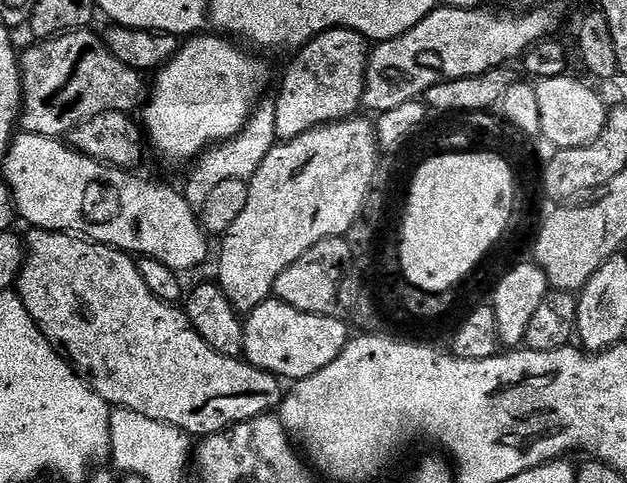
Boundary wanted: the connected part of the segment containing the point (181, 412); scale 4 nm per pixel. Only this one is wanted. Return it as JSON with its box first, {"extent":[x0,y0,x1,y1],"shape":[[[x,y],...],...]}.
{"extent":[17,228,285,439],"shape":[[[32,228],[30,232],[31,234],[26,234],[25,237],[27,256],[23,272],[17,282],[17,296],[22,301],[25,311],[29,311],[29,315],[45,335],[45,339],[49,339],[53,348],[62,353],[75,366],[75,372],[80,377],[84,377],[88,385],[93,387],[93,391],[97,391],[97,395],[101,395],[101,399],[105,399],[108,405],[137,411],[137,415],[145,415],[154,421],[164,421],[165,424],[182,429],[184,433],[194,435],[199,439],[208,437],[211,433],[221,433],[225,429],[230,429],[232,425],[238,425],[241,421],[266,416],[270,411],[278,410],[282,406],[285,389],[284,386],[279,386],[282,385],[280,378],[247,364],[246,360],[226,357],[213,351],[213,347],[209,347],[209,343],[205,343],[205,339],[201,339],[201,335],[197,335],[197,331],[191,326],[191,321],[182,308],[157,299],[157,295],[153,295],[153,291],[149,291],[136,258],[132,254],[115,249],[111,245],[98,245],[97,242],[88,241],[79,235],[54,233],[48,229],[37,228]]]}

